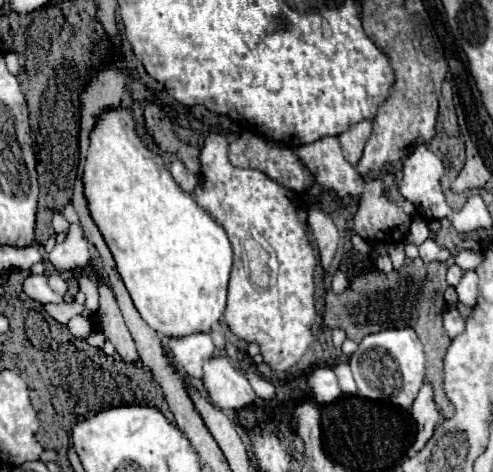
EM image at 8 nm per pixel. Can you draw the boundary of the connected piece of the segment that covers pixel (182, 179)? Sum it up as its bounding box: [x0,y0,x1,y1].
[169,160,197,194]

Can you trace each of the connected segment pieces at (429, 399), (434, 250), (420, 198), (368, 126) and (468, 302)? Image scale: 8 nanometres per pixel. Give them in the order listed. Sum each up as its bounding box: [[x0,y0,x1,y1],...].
[[411,382,441,452],[419,240,451,264],[399,144,453,220],[339,120,373,166],[457,270,477,306]]

